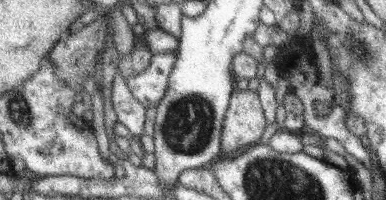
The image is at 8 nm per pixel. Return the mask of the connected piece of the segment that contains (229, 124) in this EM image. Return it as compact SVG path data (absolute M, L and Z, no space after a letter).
M234 91L234 97L230 99L230 107L224 117L222 127L222 155L220 159L226 159L226 153L252 147L260 139L264 131L264 119L260 109L260 99L252 91Z

